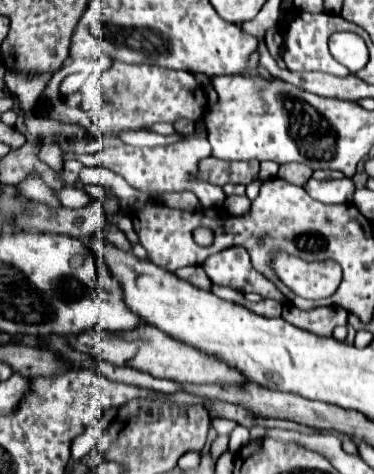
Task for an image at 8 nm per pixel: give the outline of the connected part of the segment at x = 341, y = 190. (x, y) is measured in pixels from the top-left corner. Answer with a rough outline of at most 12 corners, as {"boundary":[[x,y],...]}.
{"boundary":[[309,180],[305,190],[325,204],[351,204],[355,186],[343,180]]}

